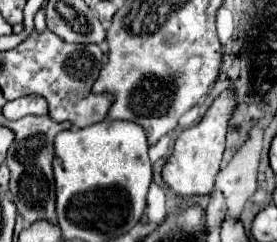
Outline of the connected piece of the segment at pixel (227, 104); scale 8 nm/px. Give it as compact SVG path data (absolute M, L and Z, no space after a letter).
M223 93L221 97L217 97L213 101L213 105L209 107L209 111L205 113L205 117L197 125L185 129L177 137L173 153L167 159L167 163L163 165L163 181L179 197L203 197L203 195L209 195L213 191L215 177L217 177L217 173L221 169L221 157L223 157L223 149L225 149L227 121L229 121L233 109L235 109L233 93Z

